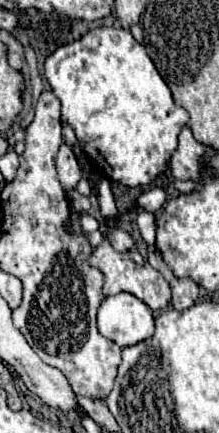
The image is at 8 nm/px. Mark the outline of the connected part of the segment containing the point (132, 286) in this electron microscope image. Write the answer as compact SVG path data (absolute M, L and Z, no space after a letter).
M104 237L104 243L92 251L90 263L104 273L104 277L106 277L104 279L104 293L106 295L118 295L122 291L132 293L138 299L142 299L154 313L164 311L170 305L170 295L172 295L170 283L166 283L166 279L162 279L162 275L156 269L152 269L150 263L136 249L130 249L126 253L118 253L110 247L108 239Z

